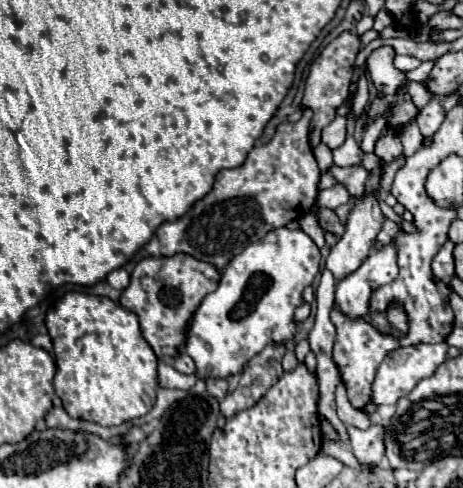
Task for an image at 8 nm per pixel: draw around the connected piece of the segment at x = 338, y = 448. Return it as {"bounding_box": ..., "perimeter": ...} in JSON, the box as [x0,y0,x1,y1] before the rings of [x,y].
{"bounding_box":[320,440,362,468],"perimeter":[[[324,440],[320,454],[332,456],[332,458],[340,460],[342,464],[346,464],[346,466],[350,466],[350,468],[362,468],[360,462],[354,458],[352,450],[350,450],[348,446],[344,446],[342,442],[338,442],[338,440]]]}

